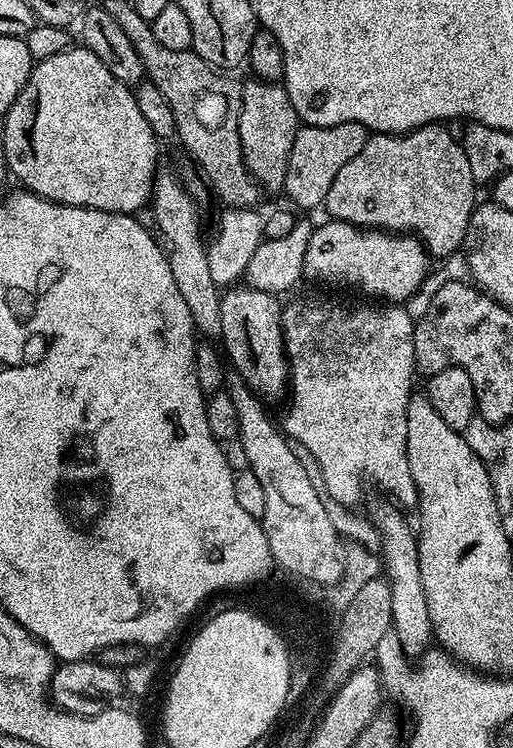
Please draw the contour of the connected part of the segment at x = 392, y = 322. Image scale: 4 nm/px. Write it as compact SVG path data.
M292 304L283 309L284 321L284 353L288 356L288 378L290 391L287 393L288 409L284 412L282 432L288 439L297 439L306 449L310 450L317 467L321 470L319 476L323 483L327 499L345 506L356 504L364 492L364 480L373 480L384 492L389 492L391 499L405 509L417 507L416 487L410 474L410 462L406 450L406 410L408 401L414 395L412 379L418 376L416 359L414 358L414 316L407 312L404 306L386 306L390 308L343 308L340 304Z

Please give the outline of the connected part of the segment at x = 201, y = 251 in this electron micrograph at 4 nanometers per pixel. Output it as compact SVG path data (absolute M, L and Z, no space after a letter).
M159 169L156 173L153 199L154 218L164 241L164 248L171 266L171 274L186 306L190 309L192 325L199 335L208 340L218 340L221 336L220 288L211 277L208 267L207 245L200 232L199 208L192 196L185 190L183 181L175 171Z

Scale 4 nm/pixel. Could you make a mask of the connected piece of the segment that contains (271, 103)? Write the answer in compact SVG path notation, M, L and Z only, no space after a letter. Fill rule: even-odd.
M259 78L243 81L240 90L240 117L238 134L242 142L242 158L252 179L265 193L283 193L286 182L286 166L290 162L290 150L294 150L294 138L302 121L296 115L283 83Z

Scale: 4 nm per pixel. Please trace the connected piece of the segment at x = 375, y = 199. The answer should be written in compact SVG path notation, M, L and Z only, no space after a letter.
M428 124L403 134L372 134L366 146L334 174L334 183L322 208L333 221L355 224L363 229L379 229L393 234L415 234L423 241L429 257L447 258L461 251L472 210L478 203L476 179L470 174L463 143L440 124Z

